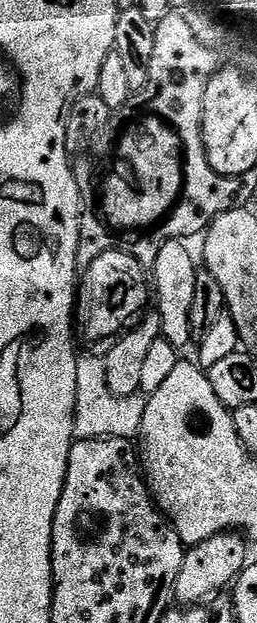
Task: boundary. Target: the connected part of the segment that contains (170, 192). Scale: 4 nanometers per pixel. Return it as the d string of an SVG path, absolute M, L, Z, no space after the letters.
M160 116L141 118L122 138L120 136L116 139L115 156L116 154L113 171L106 176L105 187L101 186L99 190L99 210L104 221L117 232L141 229L144 231L146 228L156 227L177 205L177 200L181 196L181 186L185 183L185 164L180 136Z

